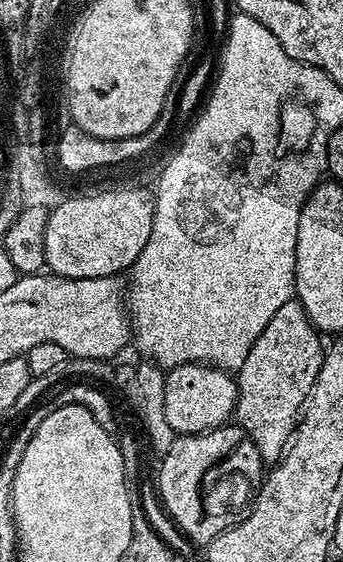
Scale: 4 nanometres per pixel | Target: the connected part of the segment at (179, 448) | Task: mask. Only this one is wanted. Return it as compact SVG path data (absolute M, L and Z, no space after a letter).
M227 422L210 432L178 436L161 460L162 465L158 468L158 492L162 495L162 504L166 507L167 514L178 523L179 530L199 546L209 544L221 532L226 532L238 523L255 495L255 485L250 485L246 476L253 474L254 463L259 463L260 457L250 435L239 428L237 423Z

